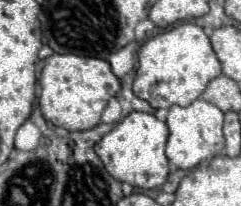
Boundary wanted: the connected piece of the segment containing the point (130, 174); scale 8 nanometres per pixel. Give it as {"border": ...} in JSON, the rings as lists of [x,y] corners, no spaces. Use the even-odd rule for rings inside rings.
{"border":[[[131,112],[127,114],[109,134],[105,134],[97,146],[95,152],[103,160],[105,170],[121,182],[129,182],[135,188],[159,188],[165,184],[169,176],[169,160],[165,156],[165,144],[167,144],[169,132],[167,124],[155,118],[155,114],[145,112]]]}

